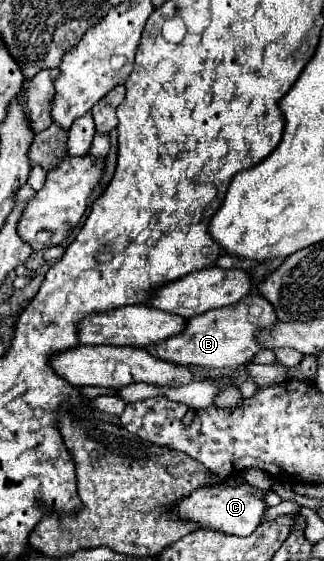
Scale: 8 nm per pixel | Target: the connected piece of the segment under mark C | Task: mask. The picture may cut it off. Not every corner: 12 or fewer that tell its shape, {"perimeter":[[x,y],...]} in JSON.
{"perimeter":[[208,486],[176,514],[202,528],[248,536],[264,520],[268,492]]}

